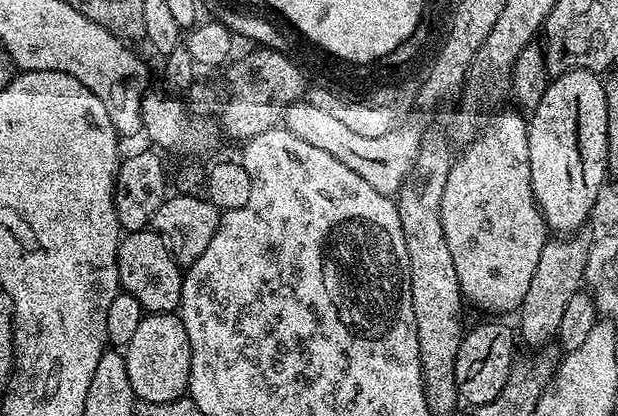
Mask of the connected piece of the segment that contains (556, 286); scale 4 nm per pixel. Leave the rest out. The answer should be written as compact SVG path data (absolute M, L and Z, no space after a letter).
M560 235L550 239L542 247L542 255L538 255L538 267L534 267L534 279L530 279L530 291L526 291L526 299L522 299L518 310L518 337L521 342L524 340L528 345L536 345L539 341L553 340L556 337L558 323L562 323L562 311L565 310L566 303L585 284L584 272L590 241L589 238L580 236Z

